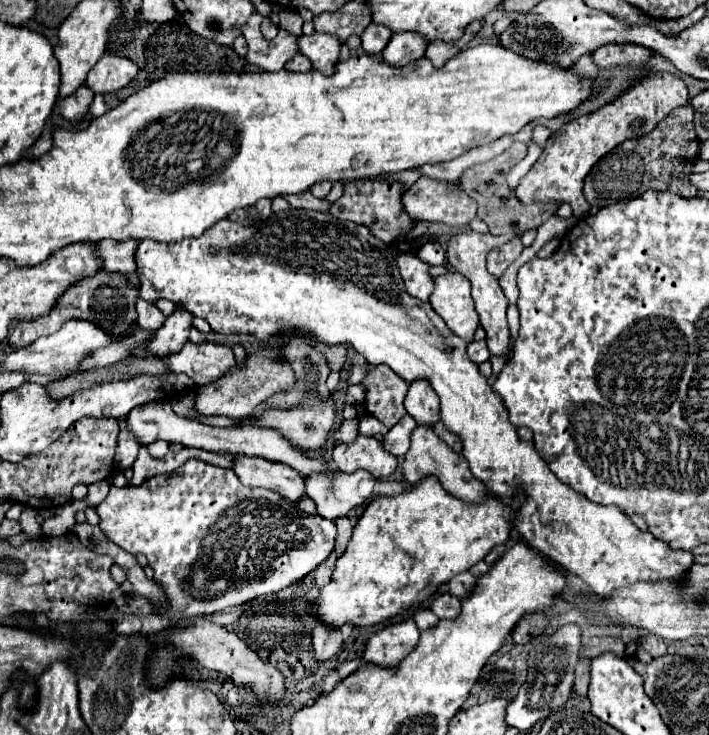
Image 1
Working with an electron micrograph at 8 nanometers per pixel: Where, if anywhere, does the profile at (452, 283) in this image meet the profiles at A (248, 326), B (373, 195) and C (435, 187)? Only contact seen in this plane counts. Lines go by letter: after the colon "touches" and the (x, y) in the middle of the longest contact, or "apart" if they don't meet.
A: touches (445, 323)
B: apart
C: apart

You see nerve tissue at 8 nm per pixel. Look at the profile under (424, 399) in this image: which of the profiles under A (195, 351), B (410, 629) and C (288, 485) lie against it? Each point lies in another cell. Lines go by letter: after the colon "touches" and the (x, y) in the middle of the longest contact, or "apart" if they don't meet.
A: apart
B: apart
C: apart

